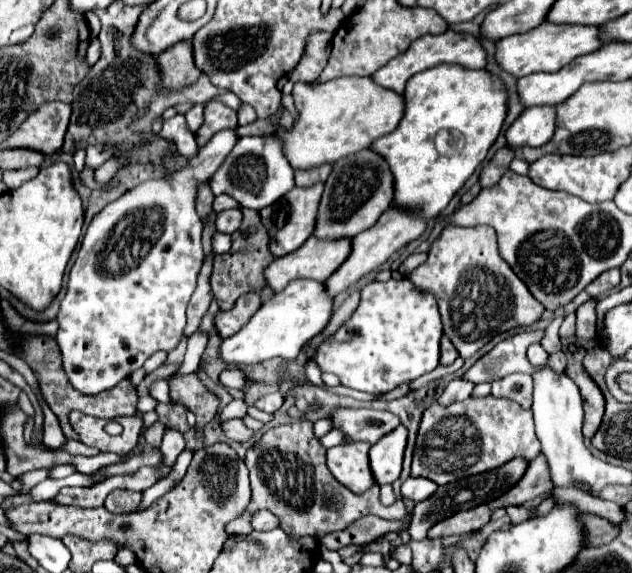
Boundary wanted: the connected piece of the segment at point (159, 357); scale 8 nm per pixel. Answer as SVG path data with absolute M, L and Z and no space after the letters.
M159 350L159 352L155 352L153 356L149 356L149 358L147 358L147 362L144 363L143 368L145 368L147 372L153 372L155 368L159 368L165 360L167 360L167 352Z

